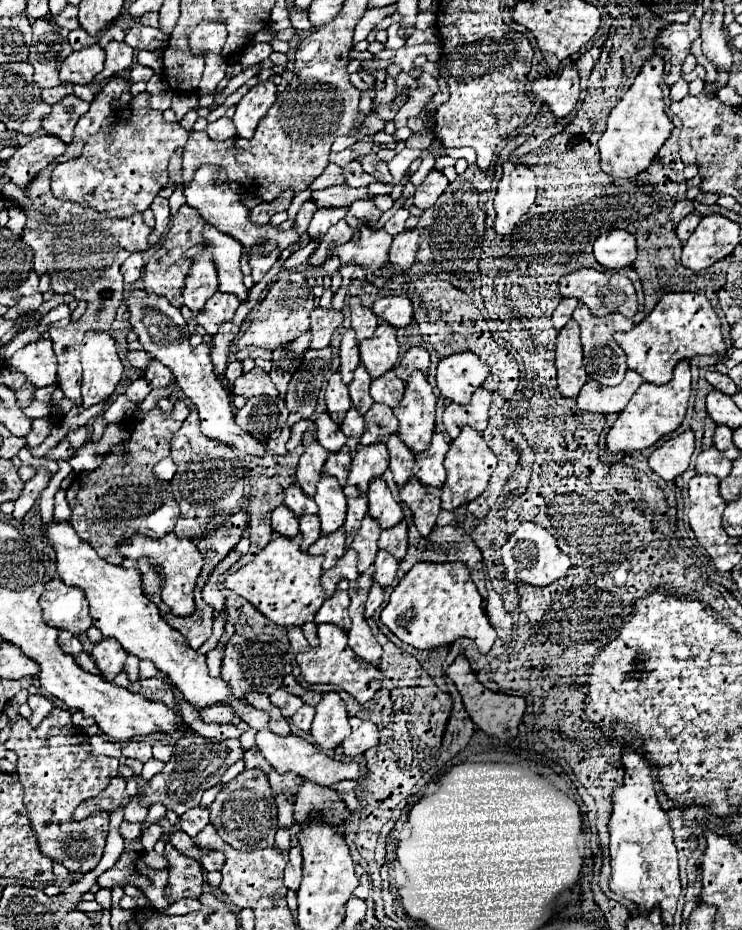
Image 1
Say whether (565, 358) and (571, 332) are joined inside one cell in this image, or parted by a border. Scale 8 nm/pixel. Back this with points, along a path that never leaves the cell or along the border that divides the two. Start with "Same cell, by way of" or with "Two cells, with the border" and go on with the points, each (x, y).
Same cell, by way of (566, 358)

